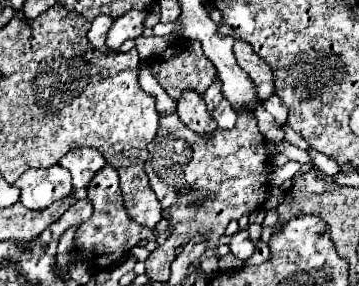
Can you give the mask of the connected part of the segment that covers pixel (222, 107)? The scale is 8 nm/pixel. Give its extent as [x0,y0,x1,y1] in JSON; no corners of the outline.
[211,100,237,130]

